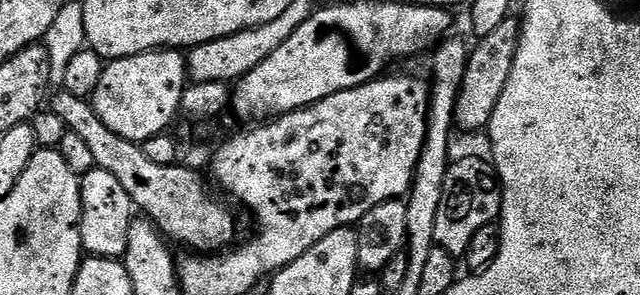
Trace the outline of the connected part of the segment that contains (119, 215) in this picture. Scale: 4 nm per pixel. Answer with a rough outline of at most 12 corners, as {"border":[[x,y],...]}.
{"border":[[110,171],[80,178],[85,254],[123,258],[134,206]]}

